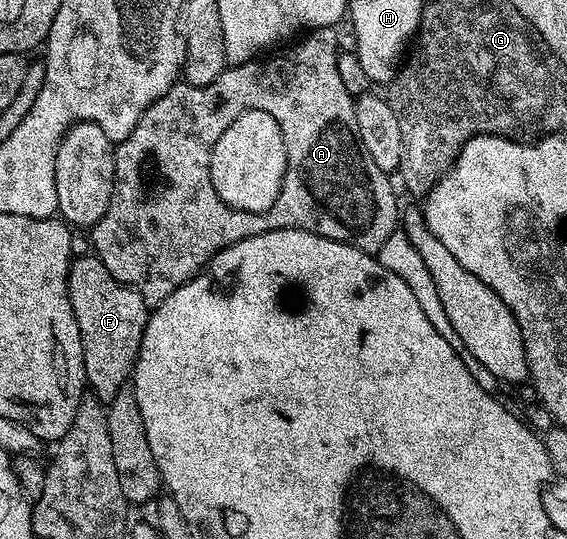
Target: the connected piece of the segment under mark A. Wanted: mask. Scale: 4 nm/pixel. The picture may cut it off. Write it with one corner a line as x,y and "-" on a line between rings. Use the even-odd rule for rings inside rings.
331,28
310,31
306,45
301,46
299,50
292,51
286,58
279,55
278,62
266,63
261,60
261,68
253,68
251,70
251,80
255,80
255,86
257,86
255,88
255,104
259,104
261,112
269,112
269,116
273,116
273,120
277,120
277,124
281,124
283,143
287,149
288,156
283,187
281,188
279,197
277,197
276,203
269,208
267,214
250,214
247,211
232,209
228,209
224,212
225,214
218,214
215,211
215,206
218,207
220,205
220,200
214,192
213,184
210,183
210,153
213,152
213,144
217,144
217,140
221,140
221,132
225,132
225,128
229,128
229,124
233,124
233,119
231,118
231,106
227,110
221,110
221,108
215,108
215,104
209,104
209,100
207,100
209,92
205,92
204,86
191,86
184,81
171,86
169,92
165,92
165,96
161,96
156,100
143,113
141,120
137,120
137,124
129,137
116,145
113,196
109,200
109,208
105,212
105,216
101,216
101,220
97,220
97,224
90,227
89,234
91,234
92,244
95,245
95,250
93,250
94,257
99,258
101,264
105,264
105,268
109,268
109,272
117,281
124,282
127,286
132,286
146,300
148,307
154,308
160,306
178,286
194,278
208,262
211,262
213,256
217,256
217,252
221,252
225,248
229,248
249,236
257,236
261,232
284,230
285,228
304,230
305,232
313,232
317,236
325,236
329,240
353,244
353,248
361,248
365,253
373,255
378,255
381,244
385,244
385,240
389,240
389,236
396,233
397,227
401,222
401,206
395,203
395,190
391,187
392,179
385,172
381,172
381,168
377,168
377,164
373,164
373,159
369,156
369,152
365,152
365,148
359,139
355,98
349,92
345,92
345,84
341,84
341,75
337,73
337,60
341,53
341,47
339,47
338,40
335,39
335,33
336,31
-
149,171
152,175
164,177
167,185
164,191
156,195
156,199
151,198
151,202
147,202
147,206
143,206
140,176

